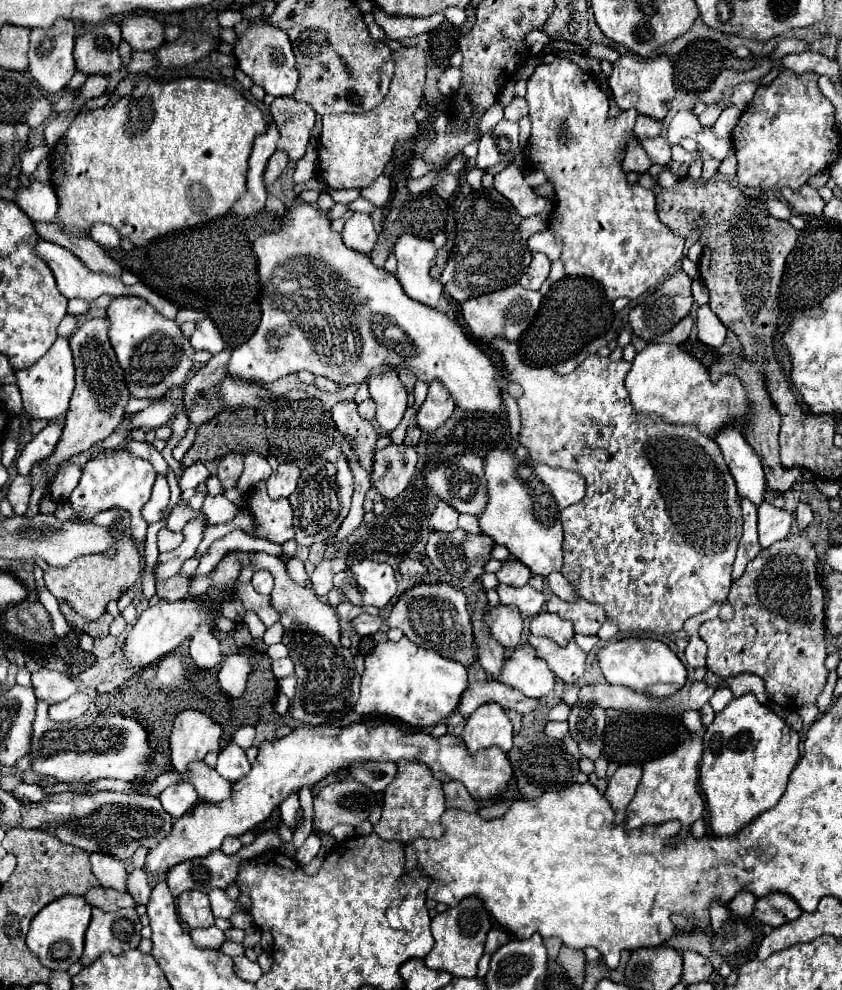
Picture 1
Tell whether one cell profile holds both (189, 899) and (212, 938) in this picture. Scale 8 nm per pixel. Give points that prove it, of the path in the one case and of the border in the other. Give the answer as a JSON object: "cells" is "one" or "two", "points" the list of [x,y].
{"cells":"two","points":[[189,932],[194,932],[196,929],[207,929],[208,927],[212,928],[214,926]]}

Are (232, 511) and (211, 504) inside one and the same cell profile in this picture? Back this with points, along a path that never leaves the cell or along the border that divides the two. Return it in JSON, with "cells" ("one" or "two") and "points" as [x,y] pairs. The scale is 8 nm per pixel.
{"cells":"one","points":[[222,511]]}

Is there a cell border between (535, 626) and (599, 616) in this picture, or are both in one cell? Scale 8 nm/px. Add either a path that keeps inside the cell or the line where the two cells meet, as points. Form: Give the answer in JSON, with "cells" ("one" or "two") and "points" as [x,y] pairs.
{"cells":"two","points":[[544,609],[548,613],[559,615],[560,619],[572,623],[575,634]]}

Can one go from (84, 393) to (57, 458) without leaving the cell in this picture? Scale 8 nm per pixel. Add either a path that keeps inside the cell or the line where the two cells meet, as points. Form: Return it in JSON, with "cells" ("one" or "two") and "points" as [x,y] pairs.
{"cells":"one","points":[[77,426]]}

